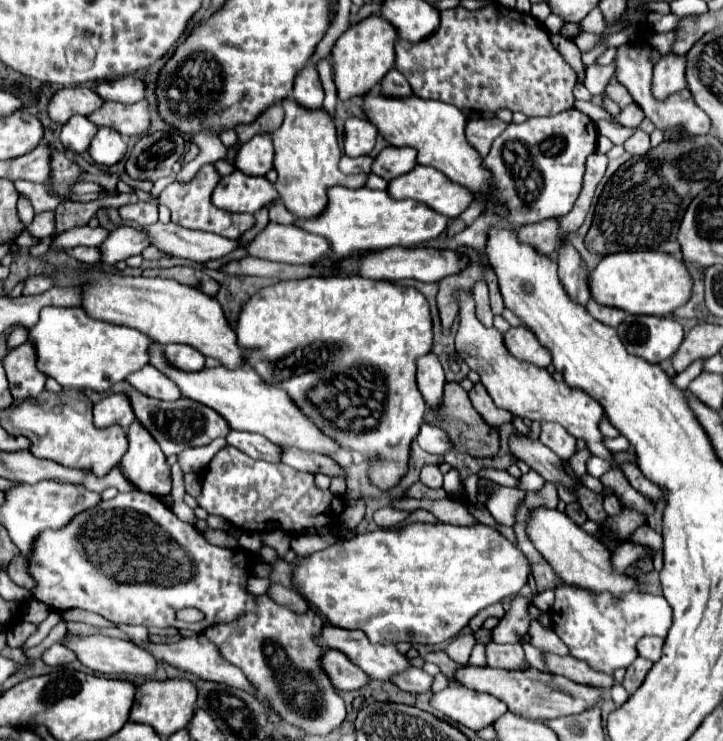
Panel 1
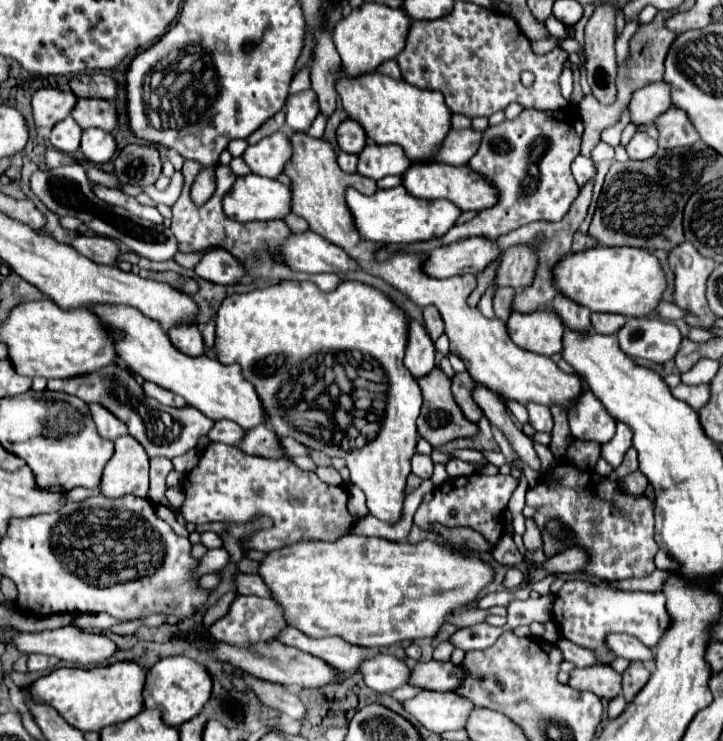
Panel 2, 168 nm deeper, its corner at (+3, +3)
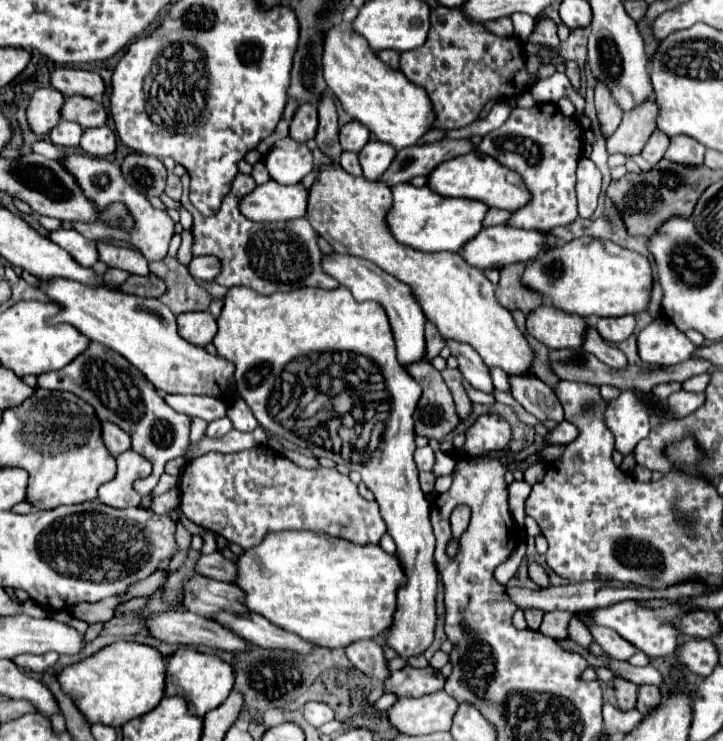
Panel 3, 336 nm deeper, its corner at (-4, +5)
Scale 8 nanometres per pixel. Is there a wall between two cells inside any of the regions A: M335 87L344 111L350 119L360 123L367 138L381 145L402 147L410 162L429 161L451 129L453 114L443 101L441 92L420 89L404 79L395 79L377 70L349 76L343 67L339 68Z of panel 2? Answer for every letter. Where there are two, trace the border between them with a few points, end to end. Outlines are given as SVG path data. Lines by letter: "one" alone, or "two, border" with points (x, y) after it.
A: one

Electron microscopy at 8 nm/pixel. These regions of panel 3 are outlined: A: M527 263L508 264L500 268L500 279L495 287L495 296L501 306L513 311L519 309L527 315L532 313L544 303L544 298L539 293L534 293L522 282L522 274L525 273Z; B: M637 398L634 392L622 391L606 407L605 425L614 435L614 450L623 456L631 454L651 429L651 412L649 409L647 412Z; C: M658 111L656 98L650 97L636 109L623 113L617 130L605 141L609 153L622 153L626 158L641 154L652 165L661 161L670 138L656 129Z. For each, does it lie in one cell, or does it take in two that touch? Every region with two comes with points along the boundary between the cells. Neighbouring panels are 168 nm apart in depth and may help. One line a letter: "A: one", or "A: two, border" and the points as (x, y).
A: one
B: one
C: two, border (655, 128), (649, 135), (640, 153)

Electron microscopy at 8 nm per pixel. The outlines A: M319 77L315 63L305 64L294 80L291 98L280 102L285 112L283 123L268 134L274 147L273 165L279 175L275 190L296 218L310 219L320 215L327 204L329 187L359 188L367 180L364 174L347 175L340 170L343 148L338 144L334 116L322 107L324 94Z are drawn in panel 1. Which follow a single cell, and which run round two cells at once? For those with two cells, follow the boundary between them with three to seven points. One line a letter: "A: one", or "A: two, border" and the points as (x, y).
A: two, border (290, 98), (307, 107), (316, 108), (321, 106)

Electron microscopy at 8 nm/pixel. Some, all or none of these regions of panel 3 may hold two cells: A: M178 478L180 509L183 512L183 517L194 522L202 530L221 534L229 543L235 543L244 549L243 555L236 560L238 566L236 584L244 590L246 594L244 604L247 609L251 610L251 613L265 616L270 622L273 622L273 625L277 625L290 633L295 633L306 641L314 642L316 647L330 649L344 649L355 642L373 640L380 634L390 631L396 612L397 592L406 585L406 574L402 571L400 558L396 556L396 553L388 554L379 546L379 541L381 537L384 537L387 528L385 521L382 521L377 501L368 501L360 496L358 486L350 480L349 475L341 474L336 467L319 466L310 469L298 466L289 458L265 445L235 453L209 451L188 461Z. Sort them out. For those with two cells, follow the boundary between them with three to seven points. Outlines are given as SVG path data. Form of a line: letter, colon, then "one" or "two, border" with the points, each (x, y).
A: two, border (378, 544), (358, 544), (323, 531), (282, 529), (267, 533), (259, 543), (244, 551)

